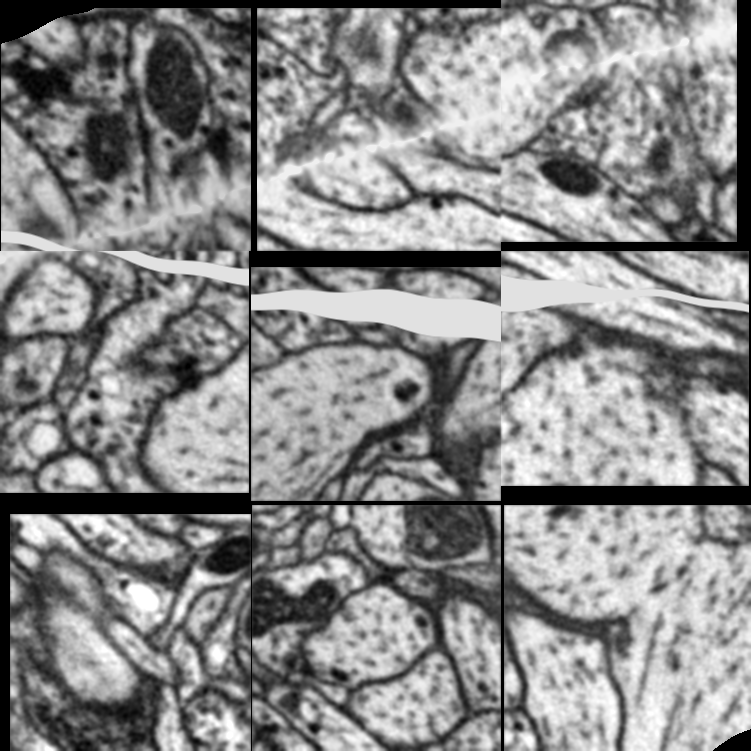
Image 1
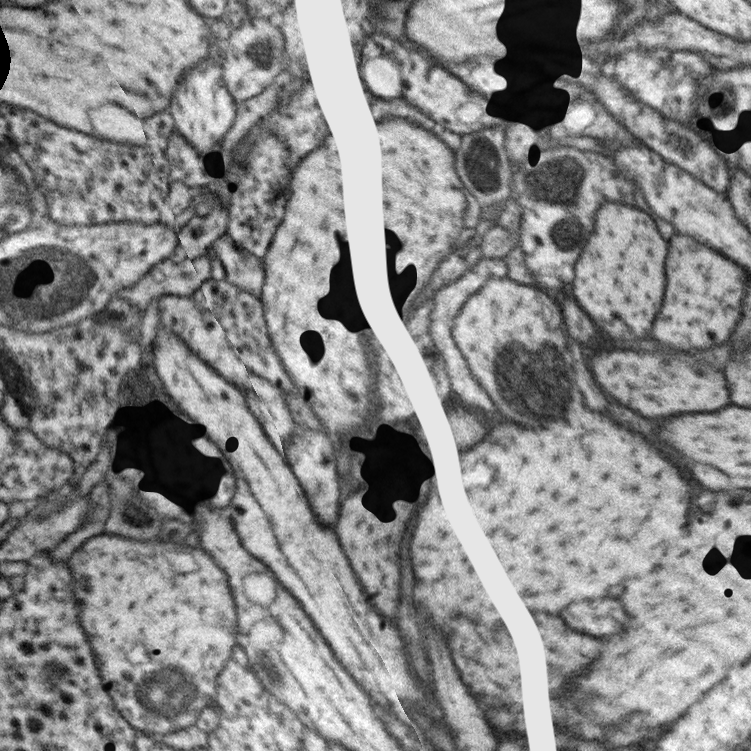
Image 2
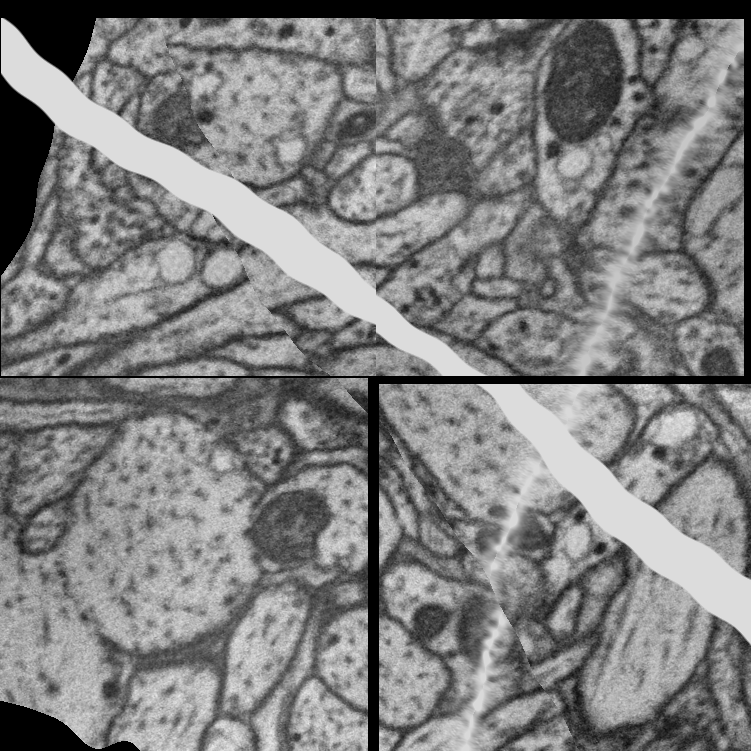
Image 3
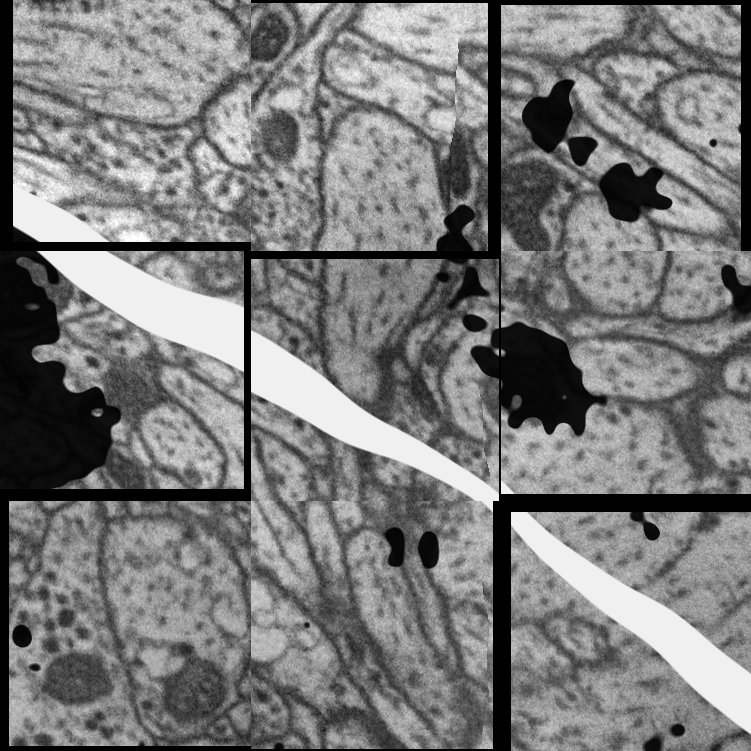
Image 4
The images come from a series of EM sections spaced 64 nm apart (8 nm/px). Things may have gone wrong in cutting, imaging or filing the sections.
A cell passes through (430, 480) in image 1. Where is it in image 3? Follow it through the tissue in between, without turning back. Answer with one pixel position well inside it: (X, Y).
(383, 473)

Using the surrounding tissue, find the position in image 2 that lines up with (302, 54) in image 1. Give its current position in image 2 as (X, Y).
(48, 448)

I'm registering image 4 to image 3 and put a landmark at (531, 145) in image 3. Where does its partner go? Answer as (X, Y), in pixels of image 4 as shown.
(87, 319)

